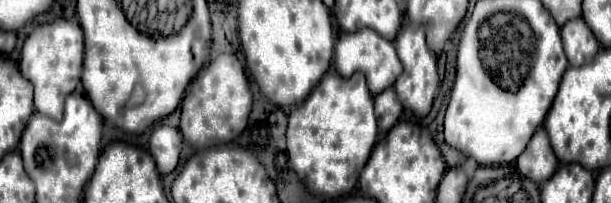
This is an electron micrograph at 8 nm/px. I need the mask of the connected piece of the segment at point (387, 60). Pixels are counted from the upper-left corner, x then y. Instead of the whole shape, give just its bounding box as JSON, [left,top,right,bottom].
[335,28,403,96]

